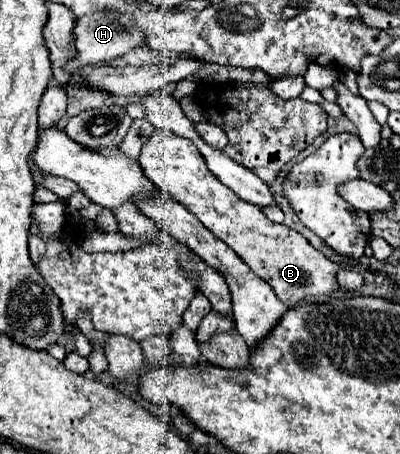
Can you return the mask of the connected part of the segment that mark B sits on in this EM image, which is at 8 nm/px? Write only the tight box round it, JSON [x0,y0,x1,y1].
[139,130,343,308]

